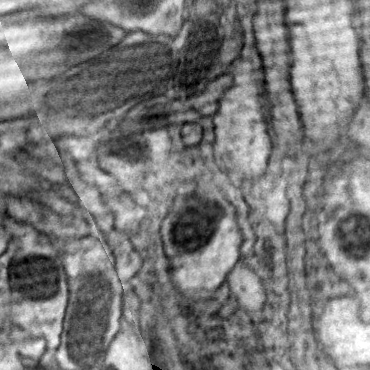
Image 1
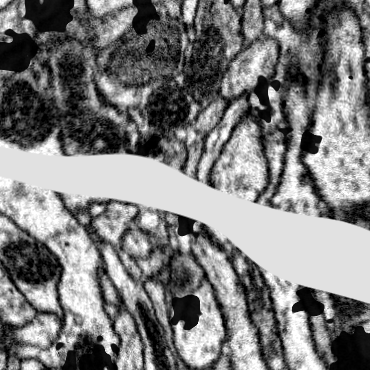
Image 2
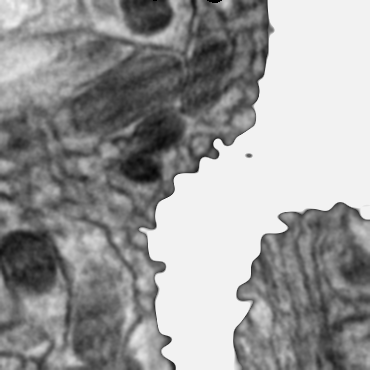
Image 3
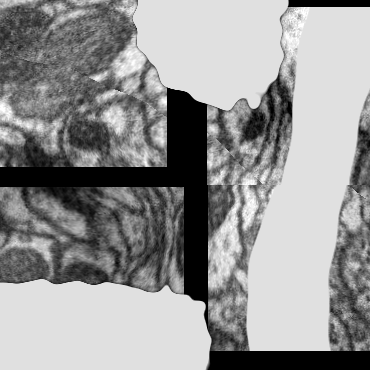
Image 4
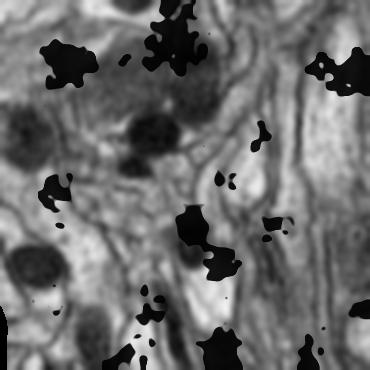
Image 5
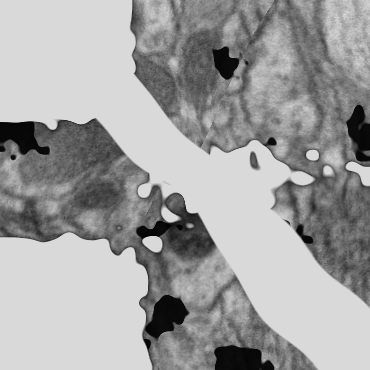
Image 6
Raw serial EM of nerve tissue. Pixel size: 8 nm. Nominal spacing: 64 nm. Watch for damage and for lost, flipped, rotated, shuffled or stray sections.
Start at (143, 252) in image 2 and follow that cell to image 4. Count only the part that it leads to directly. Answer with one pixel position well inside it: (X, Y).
(135, 227)

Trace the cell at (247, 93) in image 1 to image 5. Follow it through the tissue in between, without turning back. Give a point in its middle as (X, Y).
(244, 182)

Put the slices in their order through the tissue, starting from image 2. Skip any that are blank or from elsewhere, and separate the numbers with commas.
2, 5, 3, 1, 6, 4

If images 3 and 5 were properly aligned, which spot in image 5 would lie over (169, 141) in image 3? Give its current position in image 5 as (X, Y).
(163, 145)

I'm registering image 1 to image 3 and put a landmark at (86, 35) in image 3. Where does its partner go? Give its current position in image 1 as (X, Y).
(75, 17)

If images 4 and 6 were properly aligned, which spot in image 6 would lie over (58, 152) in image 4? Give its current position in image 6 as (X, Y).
(56, 215)

